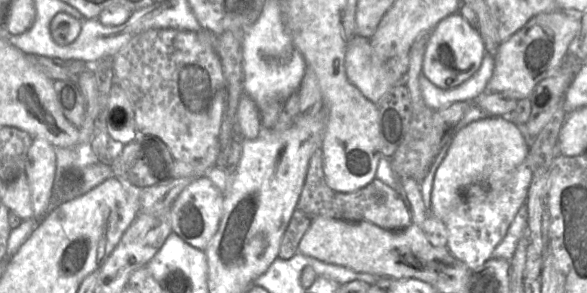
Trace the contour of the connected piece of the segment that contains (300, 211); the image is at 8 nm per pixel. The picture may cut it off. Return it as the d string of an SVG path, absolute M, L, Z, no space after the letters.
M321 148L316 149L309 160L305 182L283 234L278 258L287 260L299 252L299 243L303 235L317 217L330 217L348 222L370 222L391 231L404 230L412 223L410 211L401 194L377 178L367 186L352 193L332 190L325 179Z

